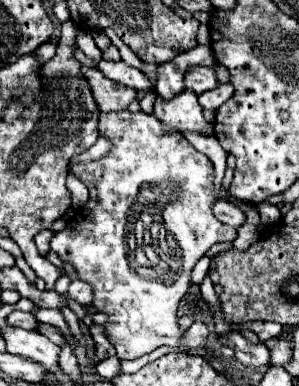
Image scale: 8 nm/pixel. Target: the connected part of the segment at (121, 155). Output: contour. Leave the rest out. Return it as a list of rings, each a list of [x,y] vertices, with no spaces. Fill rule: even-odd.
[[[126,110],[100,114],[98,130],[100,136],[112,142],[112,148],[100,160],[70,164],[70,172],[88,186],[90,198],[72,222],[52,236],[50,248],[62,262],[72,264],[80,280],[92,286],[92,308],[108,316],[104,332],[116,348],[116,356],[120,360],[136,360],[158,346],[178,346],[184,332],[180,332],[176,312],[190,288],[190,274],[196,262],[216,242],[232,242],[236,230],[212,216],[212,204],[216,202],[212,162],[180,132],[164,128],[154,114],[132,114]]]

